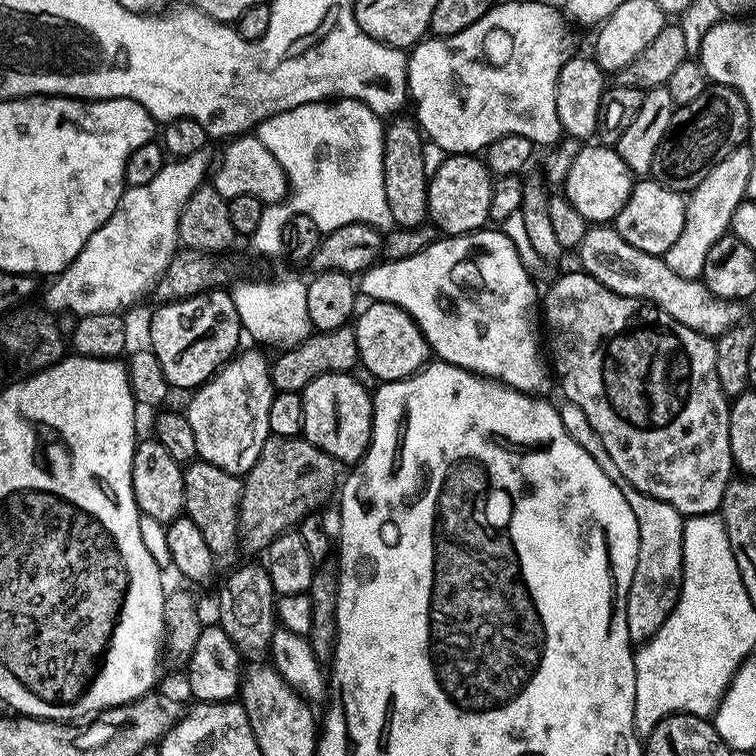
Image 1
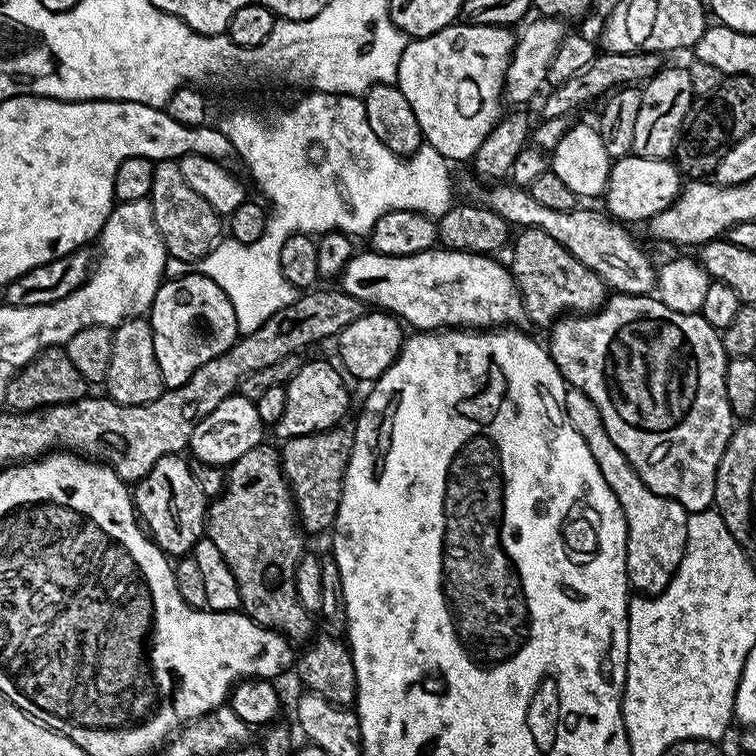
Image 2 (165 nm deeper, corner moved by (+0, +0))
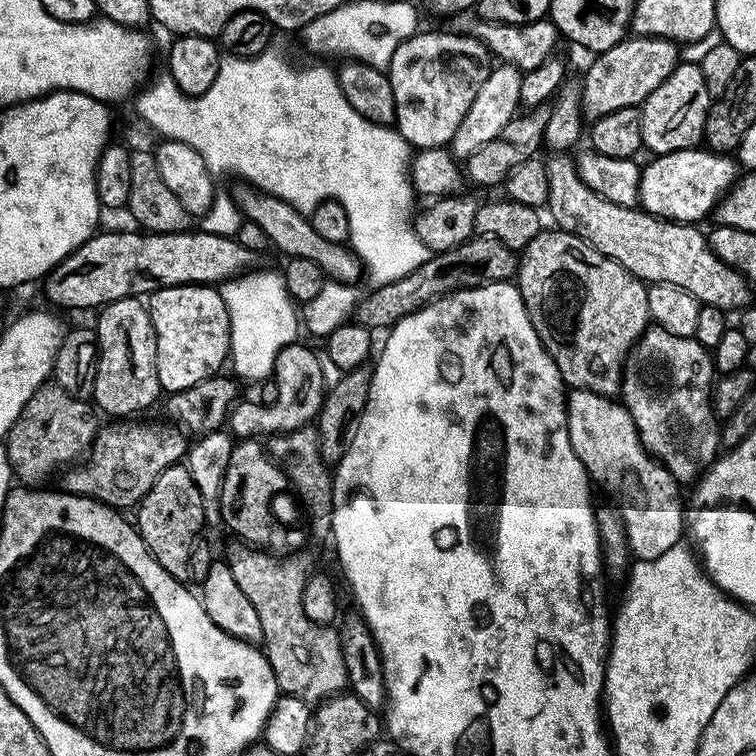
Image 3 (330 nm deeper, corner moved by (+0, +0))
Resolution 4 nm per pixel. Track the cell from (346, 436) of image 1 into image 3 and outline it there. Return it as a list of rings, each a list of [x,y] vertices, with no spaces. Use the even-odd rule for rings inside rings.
[[[302,342],[286,345],[277,356],[274,371],[274,379],[278,386],[278,402],[267,406],[259,402],[237,403],[226,421],[231,435],[236,438],[270,437],[311,425],[319,417],[320,407],[324,405],[326,383],[324,384],[325,365],[322,360],[321,364],[319,358]]]

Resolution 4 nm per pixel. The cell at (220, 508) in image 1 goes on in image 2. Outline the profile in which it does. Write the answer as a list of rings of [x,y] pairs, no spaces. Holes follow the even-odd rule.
[[[262,442],[246,451],[227,469],[224,488],[206,508],[206,539],[214,542],[214,546],[218,546],[218,551],[222,553],[222,558],[226,558],[226,566],[230,566],[230,574],[234,574],[238,582],[240,608],[244,615],[255,624],[287,636],[292,642],[304,642],[313,635],[313,613],[307,612],[302,602],[298,602],[298,586],[294,586],[298,562],[306,554],[306,536],[296,515],[292,489],[288,487],[288,480],[284,477],[280,453],[275,447],[272,449],[268,442]]]

